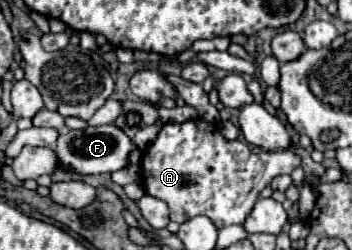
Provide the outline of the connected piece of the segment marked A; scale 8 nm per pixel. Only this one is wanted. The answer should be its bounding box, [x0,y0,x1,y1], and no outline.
[142,118,300,228]

